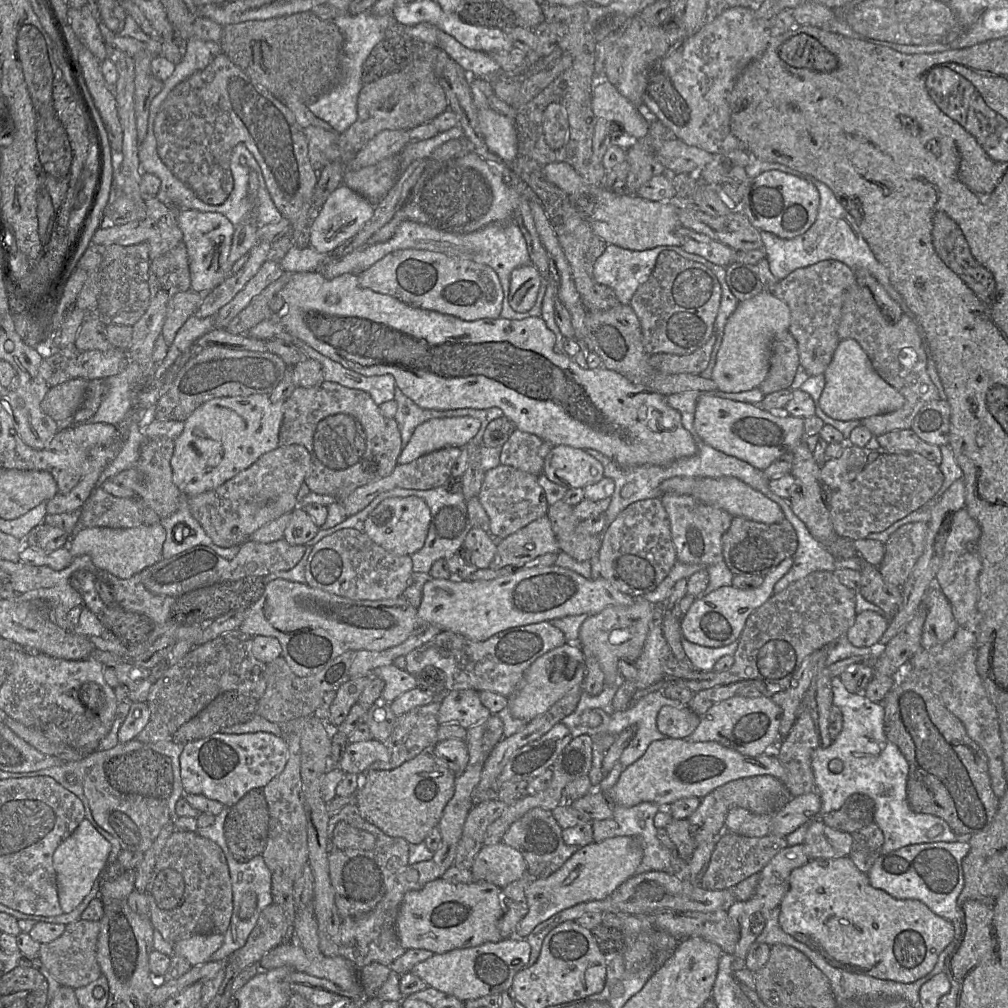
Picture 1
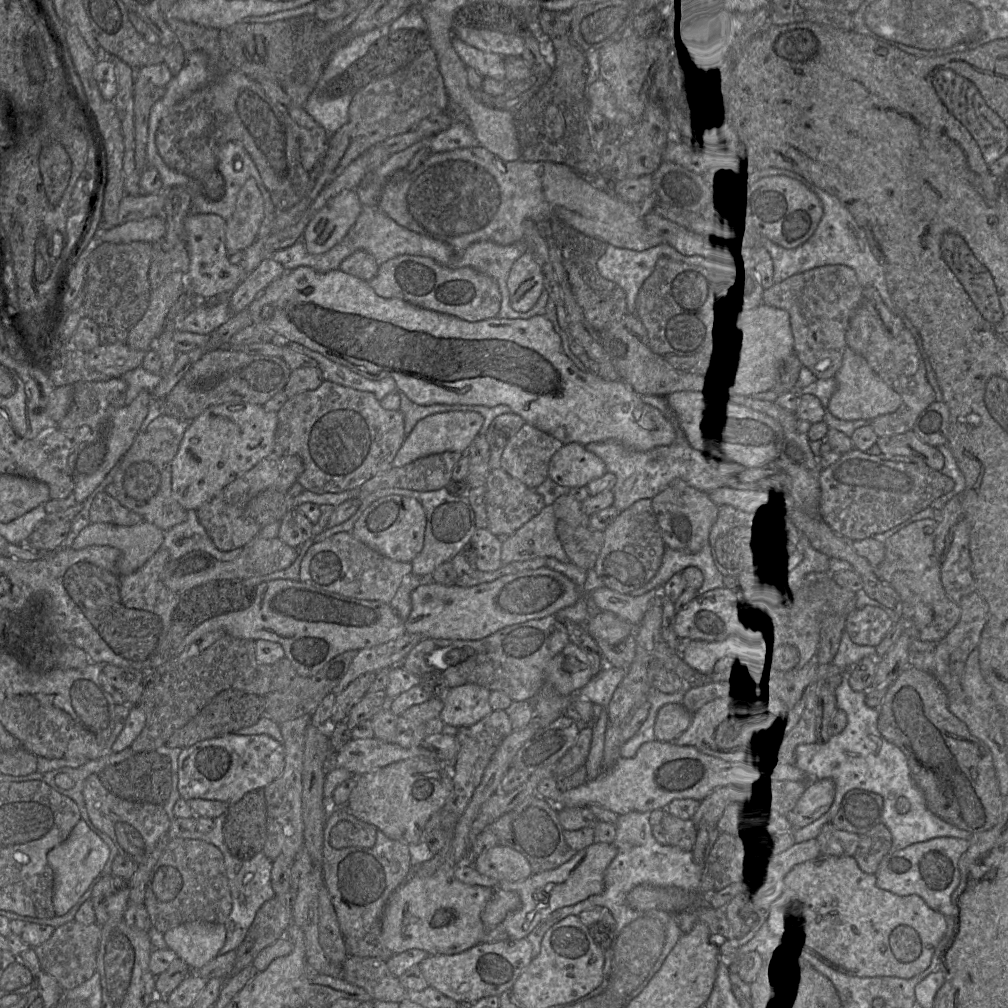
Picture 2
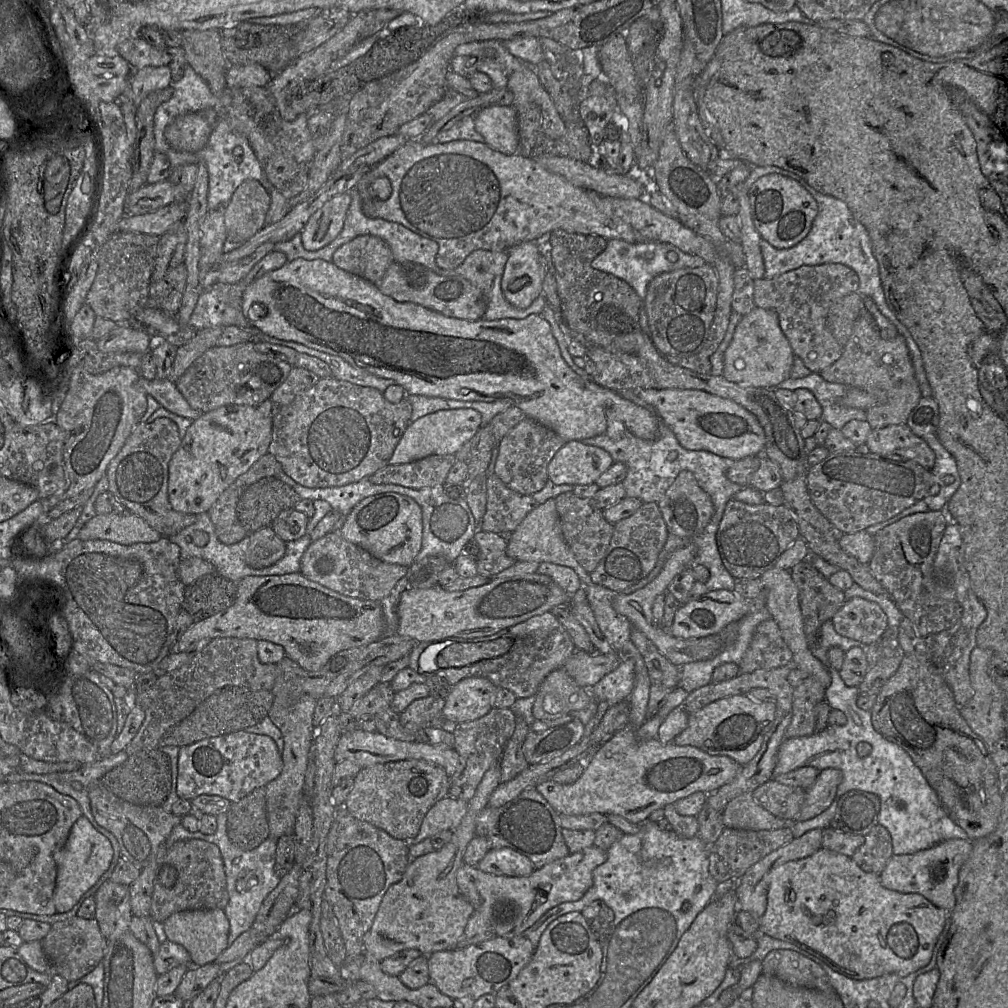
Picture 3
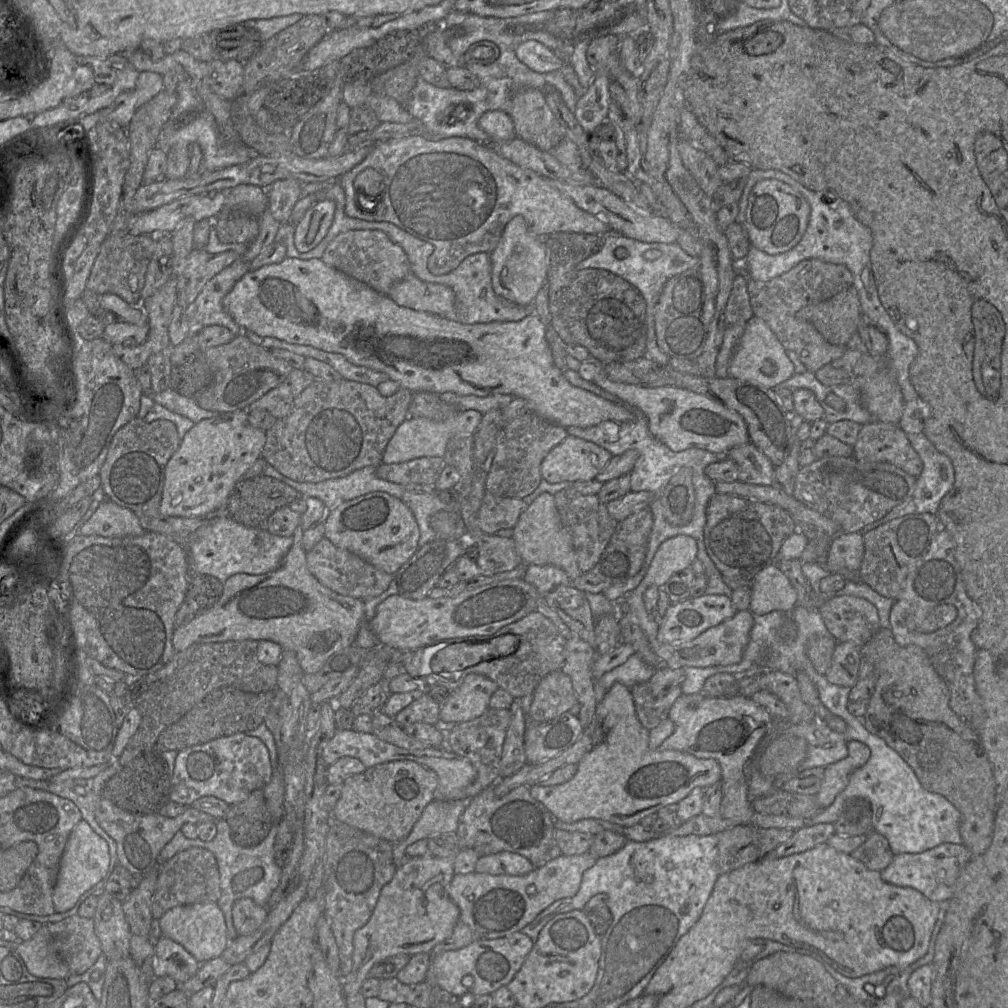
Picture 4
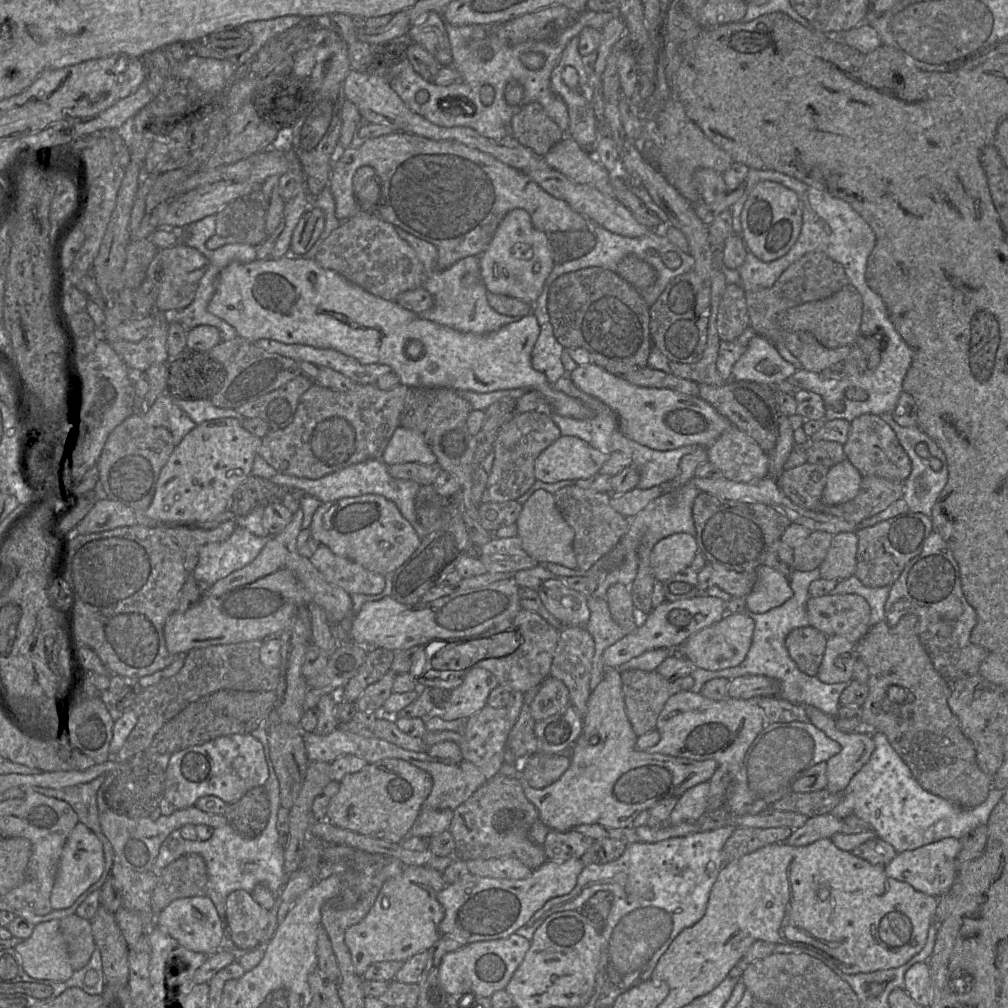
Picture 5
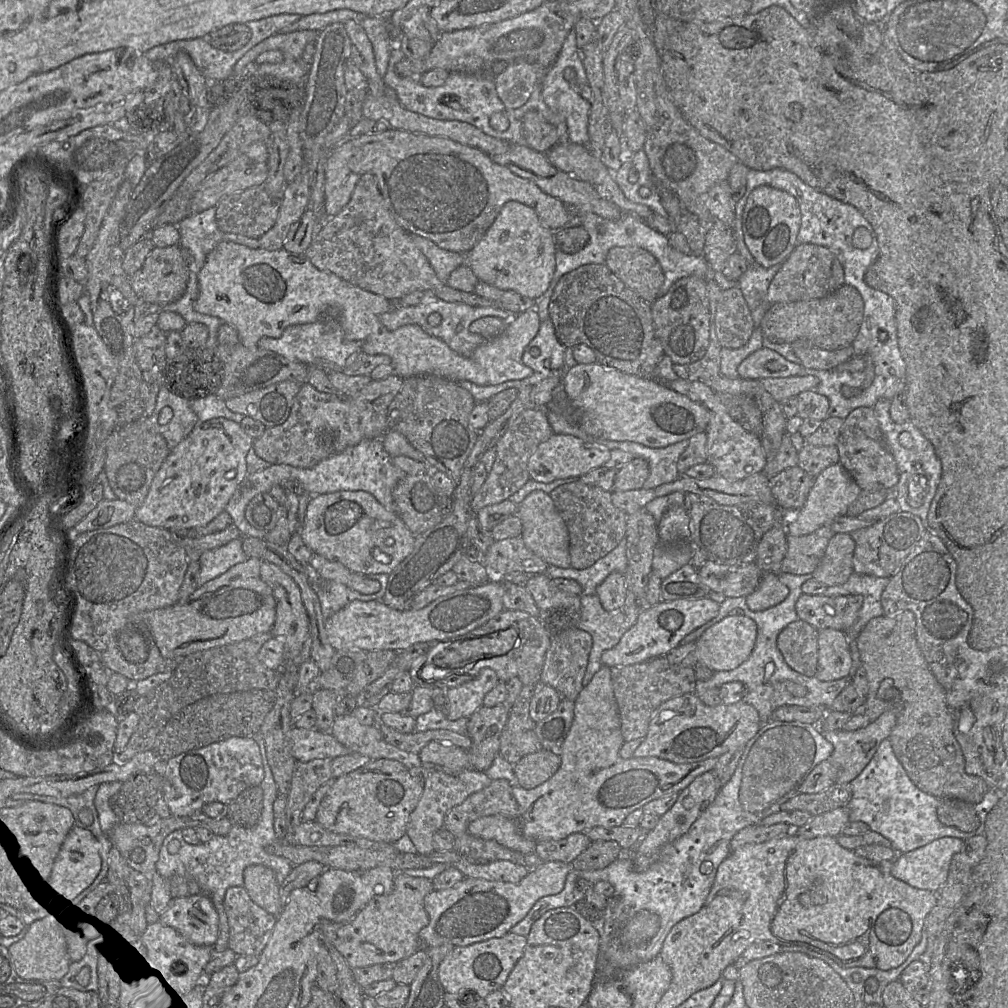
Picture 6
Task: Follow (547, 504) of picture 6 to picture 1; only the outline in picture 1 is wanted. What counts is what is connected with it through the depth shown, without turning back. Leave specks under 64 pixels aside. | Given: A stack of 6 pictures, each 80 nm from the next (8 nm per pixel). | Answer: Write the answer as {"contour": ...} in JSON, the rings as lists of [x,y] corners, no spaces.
{"contour":[[[545,515],[505,539],[499,540],[488,569],[522,568],[538,556],[559,552],[550,520]]]}

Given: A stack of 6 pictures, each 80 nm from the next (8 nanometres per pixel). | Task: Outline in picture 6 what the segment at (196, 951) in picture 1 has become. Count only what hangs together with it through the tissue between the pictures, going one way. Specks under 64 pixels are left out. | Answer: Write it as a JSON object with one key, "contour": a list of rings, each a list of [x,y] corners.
{"contour":[[[206,894],[174,898],[167,909],[159,915],[159,921],[174,928],[195,945],[213,947],[218,938],[219,915],[211,898]]]}

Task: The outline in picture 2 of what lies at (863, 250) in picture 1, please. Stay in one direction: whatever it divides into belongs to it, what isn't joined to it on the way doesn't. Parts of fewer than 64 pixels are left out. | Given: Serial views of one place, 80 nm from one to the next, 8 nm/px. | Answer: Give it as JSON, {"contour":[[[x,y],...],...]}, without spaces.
{"contour":[[[777,167],[759,168],[750,178],[747,178],[749,184],[755,180],[769,175],[786,175],[796,179],[813,191],[819,198],[823,213],[812,235],[794,248],[784,248],[765,236],[761,237],[761,245],[769,253],[773,264],[773,283],[780,282],[787,277],[805,271],[814,267],[823,265],[841,264],[853,269],[856,273],[858,282],[862,288],[875,288],[885,305],[896,315],[906,317],[903,311],[892,300],[885,280],[885,273],[872,252],[864,230],[856,223],[855,219],[840,200],[828,192],[809,183],[805,178],[790,173],[787,169]]]}

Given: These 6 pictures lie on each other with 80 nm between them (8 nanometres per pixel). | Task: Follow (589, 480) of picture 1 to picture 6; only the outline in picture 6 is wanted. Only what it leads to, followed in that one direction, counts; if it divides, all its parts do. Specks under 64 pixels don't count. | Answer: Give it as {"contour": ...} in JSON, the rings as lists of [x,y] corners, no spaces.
{"contour":[[[553,433],[548,440],[541,443],[528,461],[530,479],[550,483],[557,479],[580,477],[589,471],[602,467],[610,459],[610,450],[598,444],[566,434]]]}

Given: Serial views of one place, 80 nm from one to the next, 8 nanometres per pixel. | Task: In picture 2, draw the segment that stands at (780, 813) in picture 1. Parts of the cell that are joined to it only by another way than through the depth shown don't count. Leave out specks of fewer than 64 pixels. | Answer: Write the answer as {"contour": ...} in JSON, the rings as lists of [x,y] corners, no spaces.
{"contour":[[[831,779],[808,781],[794,808],[784,816],[790,830],[805,826],[823,814],[834,794],[835,784]]]}

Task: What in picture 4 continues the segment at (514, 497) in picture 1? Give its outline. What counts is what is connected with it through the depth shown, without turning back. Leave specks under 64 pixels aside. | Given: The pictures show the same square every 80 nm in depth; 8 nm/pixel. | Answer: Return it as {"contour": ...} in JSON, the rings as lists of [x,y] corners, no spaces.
{"contour":[[[486,492],[477,512],[482,533],[496,534],[501,529],[513,529],[528,504],[523,499],[498,497]]]}

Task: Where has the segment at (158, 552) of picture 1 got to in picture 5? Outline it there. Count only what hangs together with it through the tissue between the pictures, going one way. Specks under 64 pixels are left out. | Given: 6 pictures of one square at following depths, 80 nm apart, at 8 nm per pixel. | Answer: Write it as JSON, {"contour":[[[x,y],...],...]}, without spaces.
{"contour":[[[100,499],[76,529],[78,534],[84,535],[136,524],[135,512],[131,507],[116,500]]]}

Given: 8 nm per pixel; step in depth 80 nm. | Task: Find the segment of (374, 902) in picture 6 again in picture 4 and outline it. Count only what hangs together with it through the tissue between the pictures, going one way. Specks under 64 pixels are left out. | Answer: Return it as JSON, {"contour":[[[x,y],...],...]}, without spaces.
{"contour":[[[457,852],[447,857],[436,857],[430,854],[407,858],[397,867],[393,878],[383,886],[377,904],[369,921],[353,936],[353,967],[344,978],[343,993],[345,997],[360,992],[370,970],[379,962],[397,955],[413,956],[420,953],[430,953],[439,943],[449,938],[459,922],[460,911],[449,895],[449,888],[453,880],[454,861]]]}

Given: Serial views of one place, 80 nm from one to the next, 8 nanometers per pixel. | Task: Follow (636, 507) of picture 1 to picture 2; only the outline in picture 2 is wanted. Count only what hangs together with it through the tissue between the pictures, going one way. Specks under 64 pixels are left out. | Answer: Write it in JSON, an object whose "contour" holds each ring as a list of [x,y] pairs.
{"contour":[[[642,499],[621,512],[604,531],[604,544],[597,558],[595,571],[607,588],[621,594],[630,594],[657,574],[666,550],[667,545],[653,502]]]}

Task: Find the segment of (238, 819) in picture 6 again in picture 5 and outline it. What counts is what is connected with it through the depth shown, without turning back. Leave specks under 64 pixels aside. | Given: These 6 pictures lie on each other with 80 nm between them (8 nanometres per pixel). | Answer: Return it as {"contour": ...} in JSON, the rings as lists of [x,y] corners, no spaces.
{"contour":[[[264,786],[246,792],[238,801],[228,805],[224,816],[227,823],[244,839],[257,839],[266,828],[270,804]]]}

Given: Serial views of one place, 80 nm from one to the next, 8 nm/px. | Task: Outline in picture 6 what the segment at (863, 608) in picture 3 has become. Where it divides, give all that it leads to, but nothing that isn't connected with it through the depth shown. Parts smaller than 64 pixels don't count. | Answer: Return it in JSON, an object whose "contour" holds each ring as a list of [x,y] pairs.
{"contour":[[[802,594],[796,602],[796,612],[817,630],[848,631],[856,622],[863,604],[861,595],[828,597]]]}

